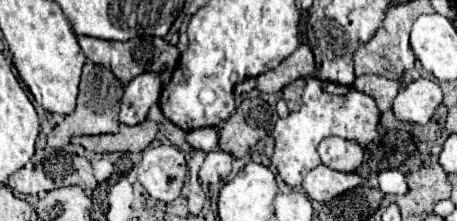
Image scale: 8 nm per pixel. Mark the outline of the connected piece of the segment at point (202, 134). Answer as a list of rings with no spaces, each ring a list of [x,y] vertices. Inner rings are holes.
[[[201,127],[201,129],[191,129],[187,133],[187,143],[193,149],[203,149],[205,153],[213,151],[217,147],[217,131],[213,127]]]

